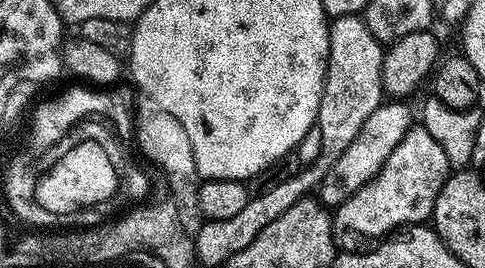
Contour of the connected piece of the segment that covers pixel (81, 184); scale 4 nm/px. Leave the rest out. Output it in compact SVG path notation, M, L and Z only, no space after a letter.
M101 143L76 144L70 152L62 154L53 167L39 175L36 198L47 211L59 215L72 215L78 210L100 208L117 193L114 166Z

